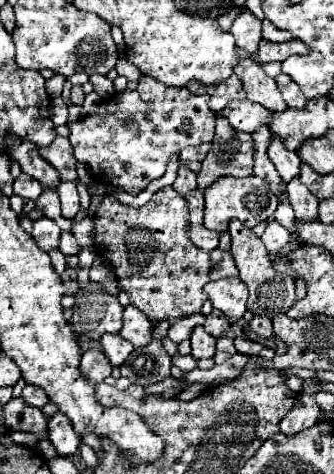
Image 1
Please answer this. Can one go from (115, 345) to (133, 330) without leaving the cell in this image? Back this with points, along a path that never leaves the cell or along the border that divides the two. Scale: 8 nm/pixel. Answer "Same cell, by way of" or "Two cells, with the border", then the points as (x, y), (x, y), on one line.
Two cells, with the border (119, 334), (120, 336), (122, 336), (122, 338), (124, 338), (124, 340), (131, 342), (134, 345), (135, 349)

